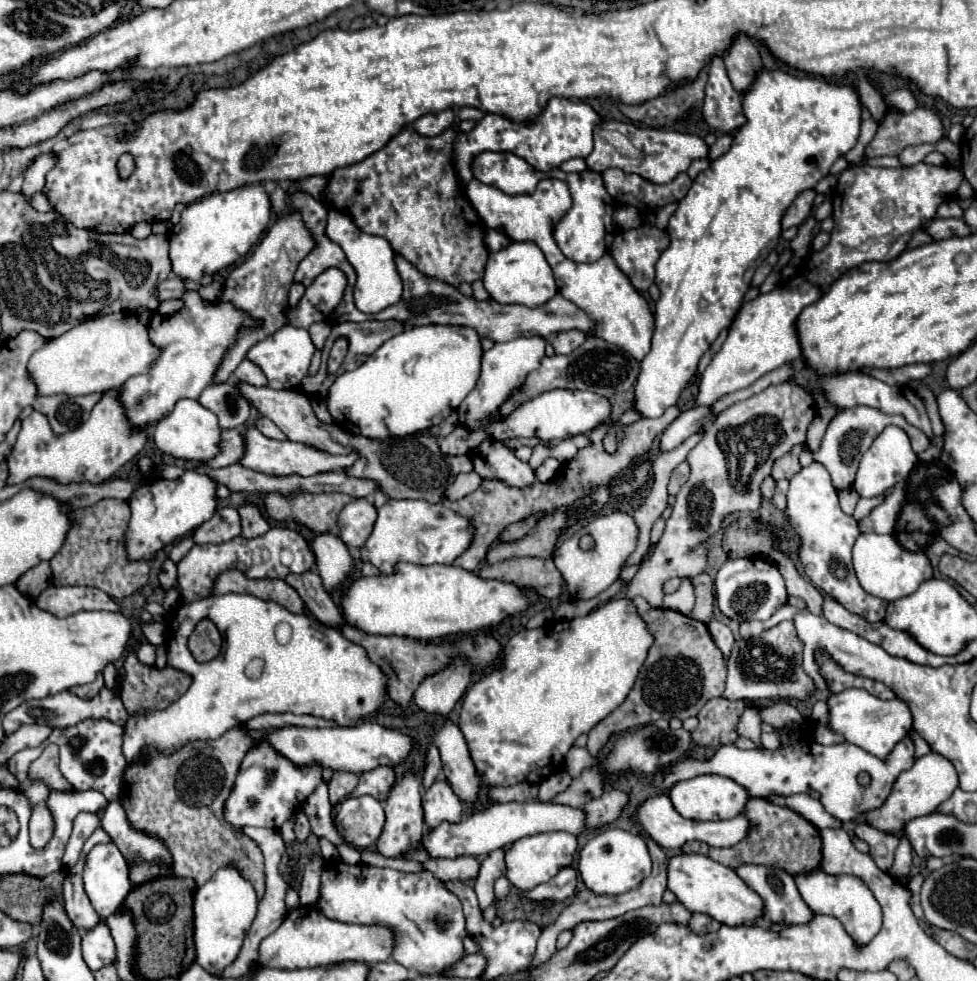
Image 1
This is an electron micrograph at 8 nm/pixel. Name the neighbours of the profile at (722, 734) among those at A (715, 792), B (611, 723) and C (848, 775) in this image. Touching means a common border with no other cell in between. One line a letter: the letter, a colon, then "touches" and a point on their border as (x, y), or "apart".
A: apart
B: touches (706, 702)
C: touches (724, 744)

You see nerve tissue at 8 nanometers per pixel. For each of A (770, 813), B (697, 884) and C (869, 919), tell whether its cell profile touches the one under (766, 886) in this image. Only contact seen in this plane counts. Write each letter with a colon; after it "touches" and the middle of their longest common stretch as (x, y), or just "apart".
A: touches (767, 866)
B: touches (752, 890)
C: touches (802, 897)

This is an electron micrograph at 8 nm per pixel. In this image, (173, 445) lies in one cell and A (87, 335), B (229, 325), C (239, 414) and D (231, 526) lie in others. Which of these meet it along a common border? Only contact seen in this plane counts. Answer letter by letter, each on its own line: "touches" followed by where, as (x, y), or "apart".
A: apart
B: touches (173, 408)
C: touches (212, 412)
D: apart

